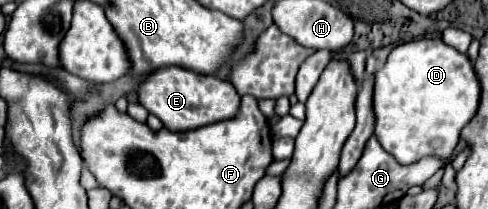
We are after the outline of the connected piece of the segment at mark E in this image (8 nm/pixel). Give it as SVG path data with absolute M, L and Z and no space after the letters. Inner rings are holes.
M162 67L162 71L154 71L146 83L138 85L136 95L140 105L156 115L170 131L188 131L222 119L232 119L240 107L240 95L228 81L214 75L198 75L184 67Z

